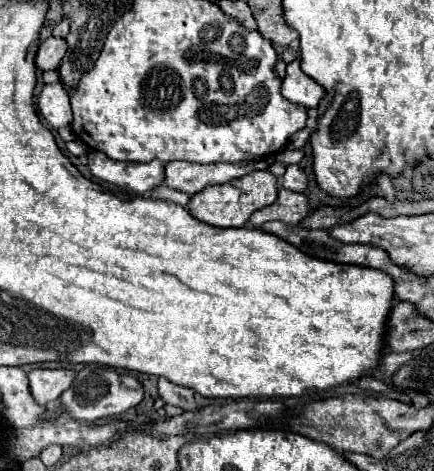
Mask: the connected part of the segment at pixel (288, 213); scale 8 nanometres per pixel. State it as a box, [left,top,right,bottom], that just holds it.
[250,188,310,228]

